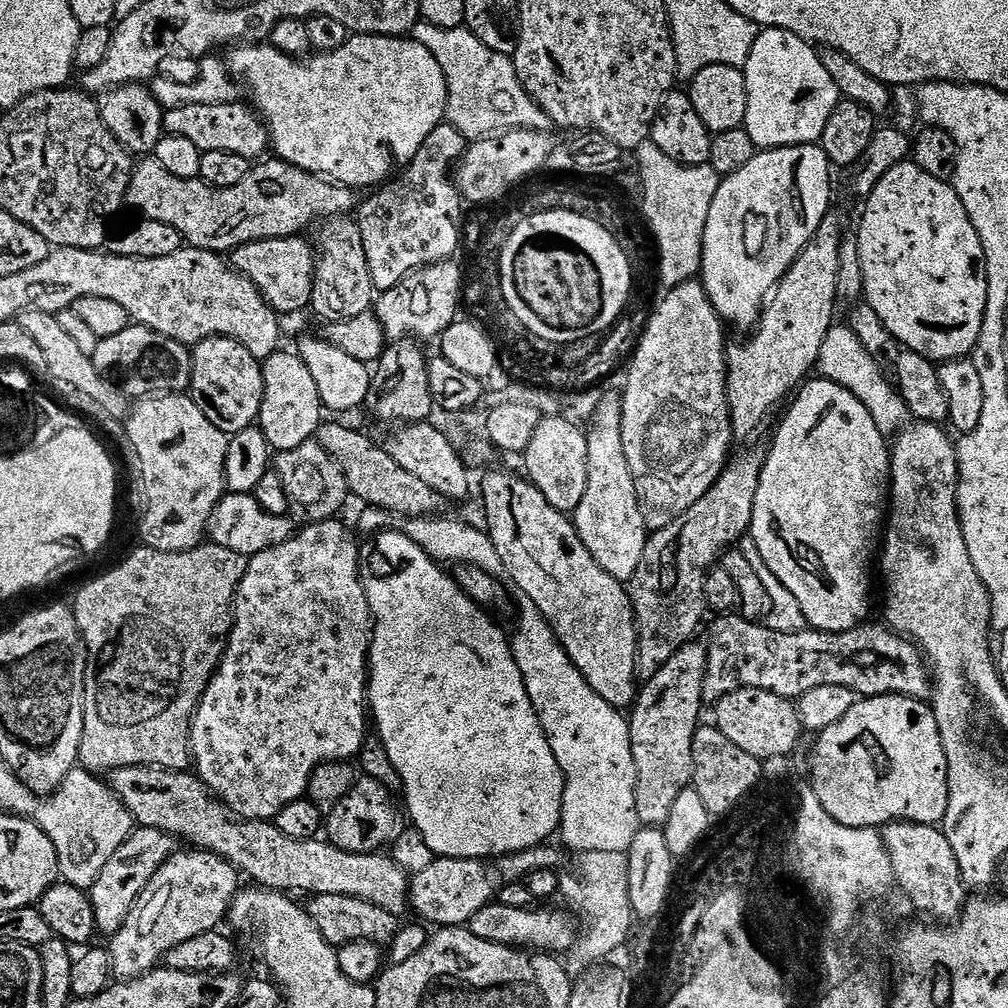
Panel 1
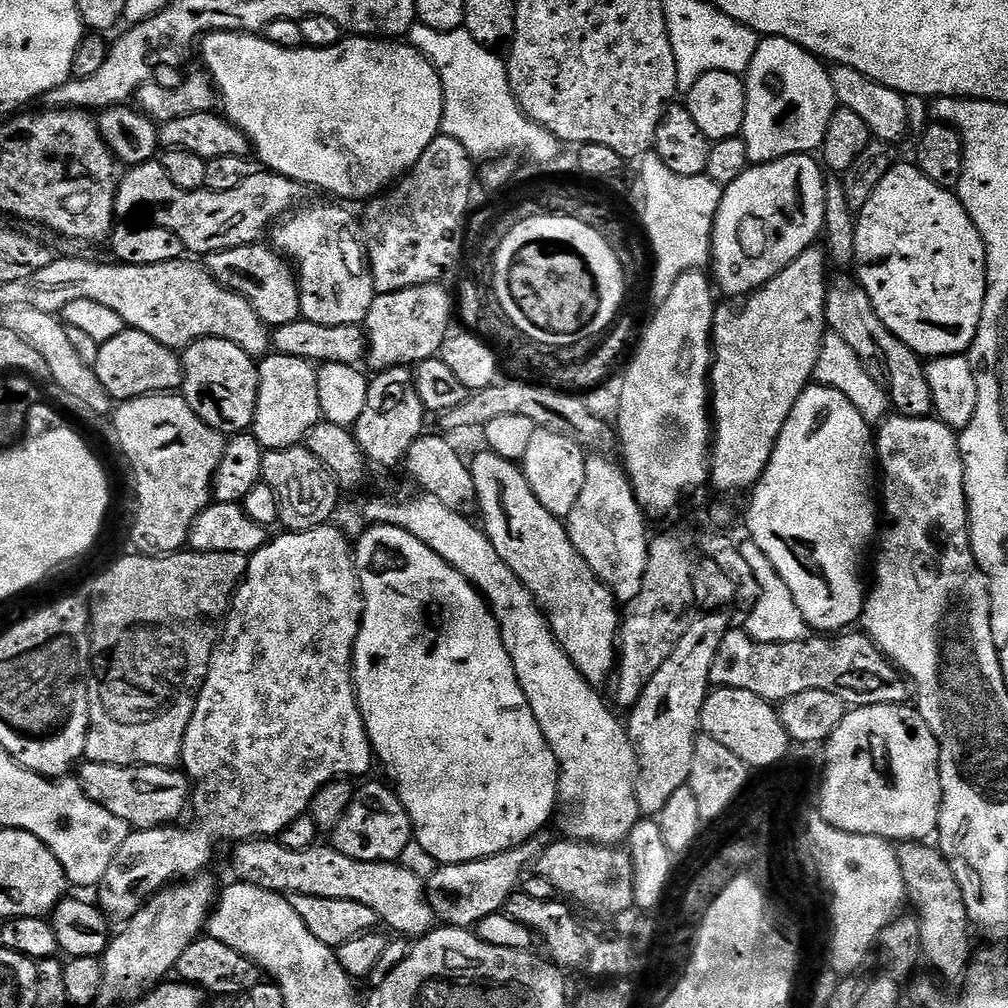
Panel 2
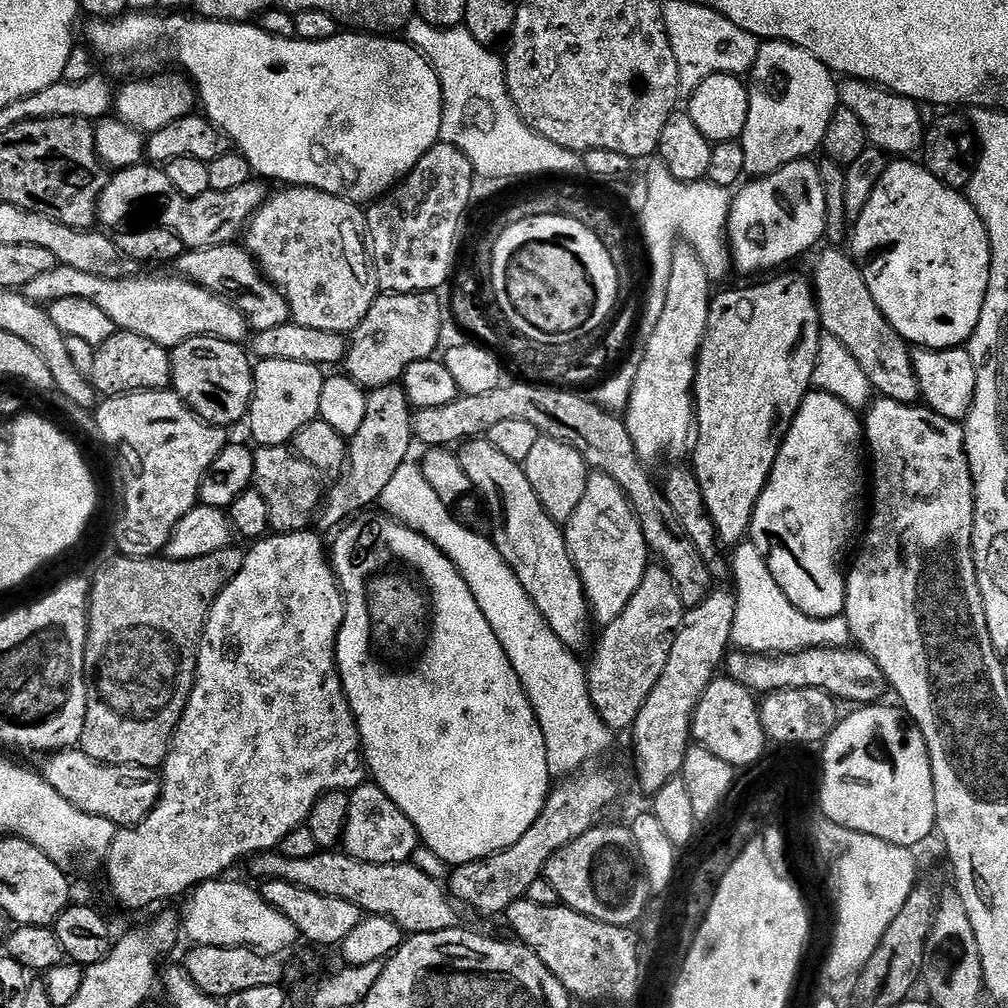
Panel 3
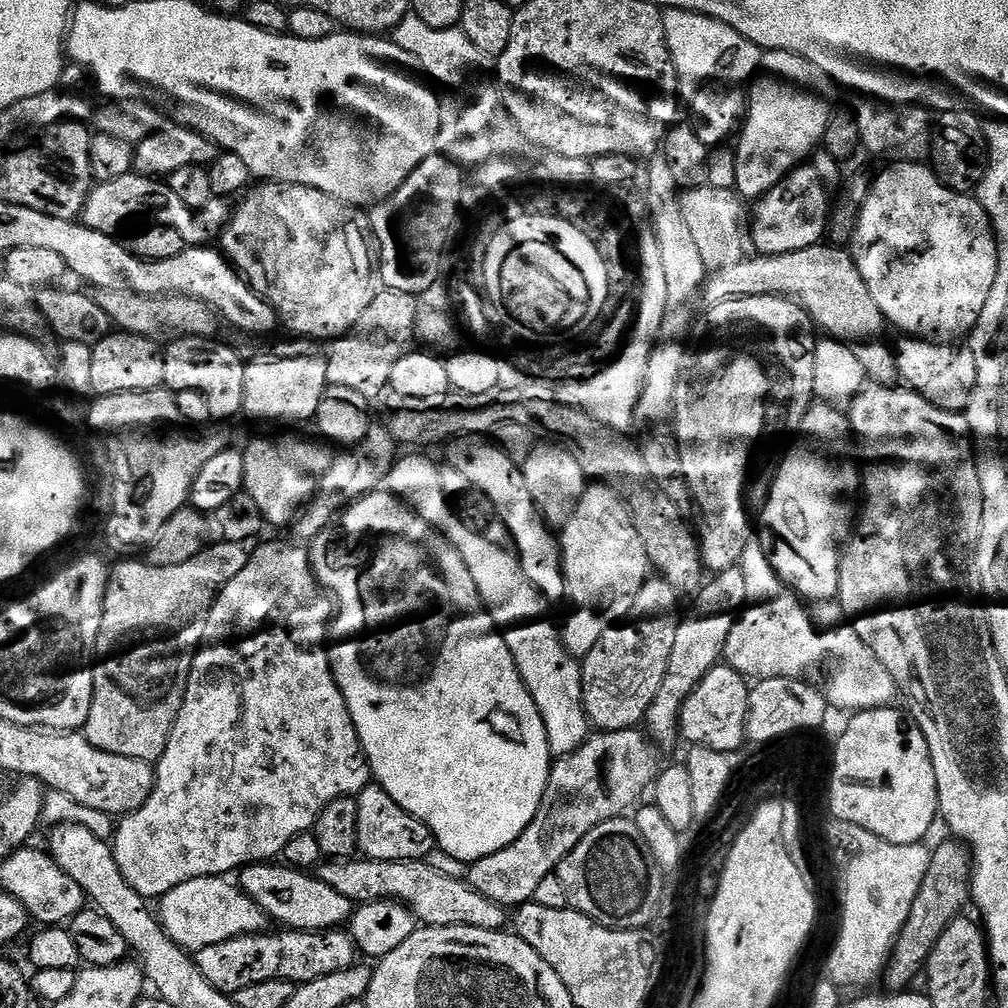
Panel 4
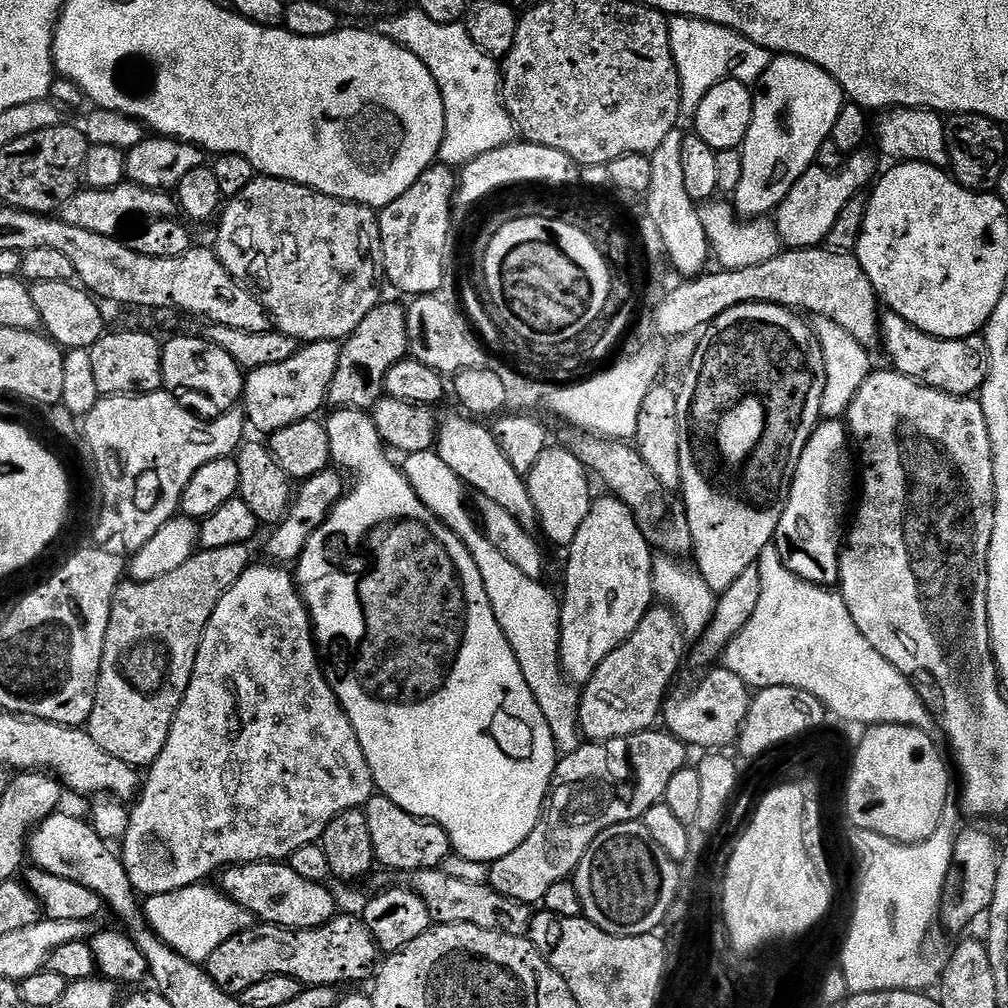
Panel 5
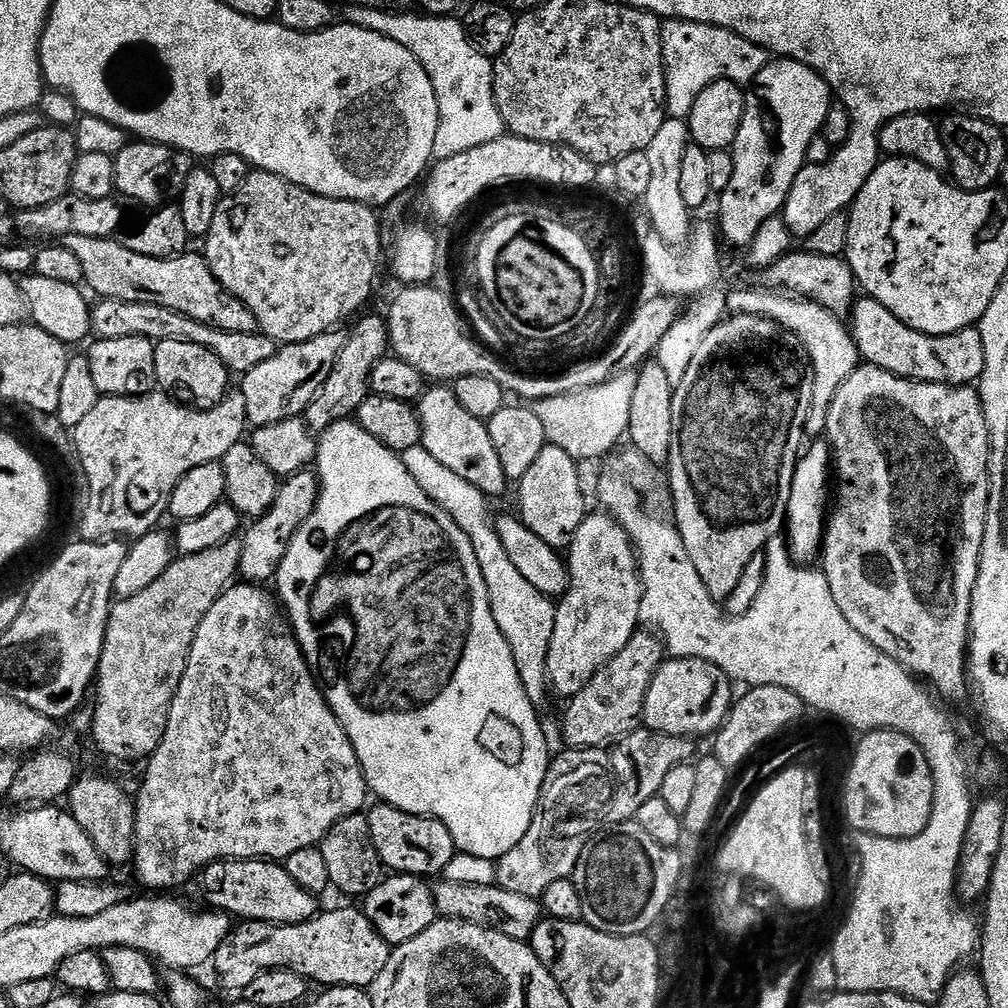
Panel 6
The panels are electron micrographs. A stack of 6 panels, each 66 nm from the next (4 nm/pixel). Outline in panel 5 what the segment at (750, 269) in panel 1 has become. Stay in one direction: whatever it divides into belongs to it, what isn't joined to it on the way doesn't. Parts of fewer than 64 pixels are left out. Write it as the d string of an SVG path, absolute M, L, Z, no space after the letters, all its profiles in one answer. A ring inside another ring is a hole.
M860 155L845 159L835 174L827 168L813 166L795 180L792 189L774 211L776 232L788 248L814 248L823 245L830 232L830 226L834 226L844 207L855 199L860 191L863 193L873 183L877 175L876 164Z

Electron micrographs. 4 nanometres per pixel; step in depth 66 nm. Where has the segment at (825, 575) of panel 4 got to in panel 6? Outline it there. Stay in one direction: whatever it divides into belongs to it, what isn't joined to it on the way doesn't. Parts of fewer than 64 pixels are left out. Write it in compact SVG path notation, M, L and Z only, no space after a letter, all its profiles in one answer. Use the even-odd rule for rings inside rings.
M812 442L812 445L810 444L807 445L806 451L796 462L794 482L790 490L790 502L788 503L788 515L786 517L788 553L792 561L801 566L815 565L822 556L826 513L830 508L828 476L830 480L830 465L834 460L827 443Z

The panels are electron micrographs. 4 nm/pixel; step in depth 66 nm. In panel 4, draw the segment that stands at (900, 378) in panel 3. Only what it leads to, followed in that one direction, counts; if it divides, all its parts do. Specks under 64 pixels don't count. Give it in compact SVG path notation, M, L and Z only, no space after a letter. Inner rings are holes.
M821 242L777 256L749 255L742 262L734 262L734 266L726 266L726 270L711 273L705 279L702 300L703 296L708 306L734 298L786 296L808 311L821 333L844 341L854 350L854 358L862 362L864 375L871 383L892 386L900 380L893 345L884 341L884 315L866 282L862 282L856 260L847 247Z

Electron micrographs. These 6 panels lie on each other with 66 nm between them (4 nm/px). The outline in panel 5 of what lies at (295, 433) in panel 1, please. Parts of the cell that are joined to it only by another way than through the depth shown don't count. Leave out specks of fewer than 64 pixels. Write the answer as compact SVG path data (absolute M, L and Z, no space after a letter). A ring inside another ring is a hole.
M335 340L304 344L282 362L267 364L247 373L242 397L242 411L247 423L263 434L271 434L282 430L282 426L315 417L316 411L325 407L328 399L328 387L338 366L340 350L341 345Z

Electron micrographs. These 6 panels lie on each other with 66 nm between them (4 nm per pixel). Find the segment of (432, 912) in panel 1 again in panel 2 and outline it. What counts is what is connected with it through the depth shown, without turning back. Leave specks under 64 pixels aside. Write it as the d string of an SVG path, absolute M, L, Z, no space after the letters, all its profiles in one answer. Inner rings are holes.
M533 838L509 852L473 860L470 867L441 867L434 877L437 888L430 892L432 908L438 913L439 919L448 926L472 926L482 922L482 918L497 915L505 907L509 896L521 887L524 867L528 868L540 855L542 844L538 841Z

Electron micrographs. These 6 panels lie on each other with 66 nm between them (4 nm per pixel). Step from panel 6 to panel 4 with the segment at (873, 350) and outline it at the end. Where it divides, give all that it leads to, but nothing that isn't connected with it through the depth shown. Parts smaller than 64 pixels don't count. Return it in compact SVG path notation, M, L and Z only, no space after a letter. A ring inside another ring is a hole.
M900 338L894 351L900 370L900 380L926 402L942 410L964 412L974 394L978 378L978 362L974 362L971 347L955 348L952 342L933 342L928 338Z

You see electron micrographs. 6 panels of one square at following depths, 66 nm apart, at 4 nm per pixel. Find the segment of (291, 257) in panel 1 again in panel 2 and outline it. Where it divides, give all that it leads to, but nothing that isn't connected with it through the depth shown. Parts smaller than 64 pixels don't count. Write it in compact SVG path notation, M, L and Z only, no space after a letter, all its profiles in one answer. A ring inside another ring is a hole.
M257 242L213 252L207 257L206 267L223 288L246 297L269 329L274 330L301 319L299 279L294 275L289 261L267 243Z

